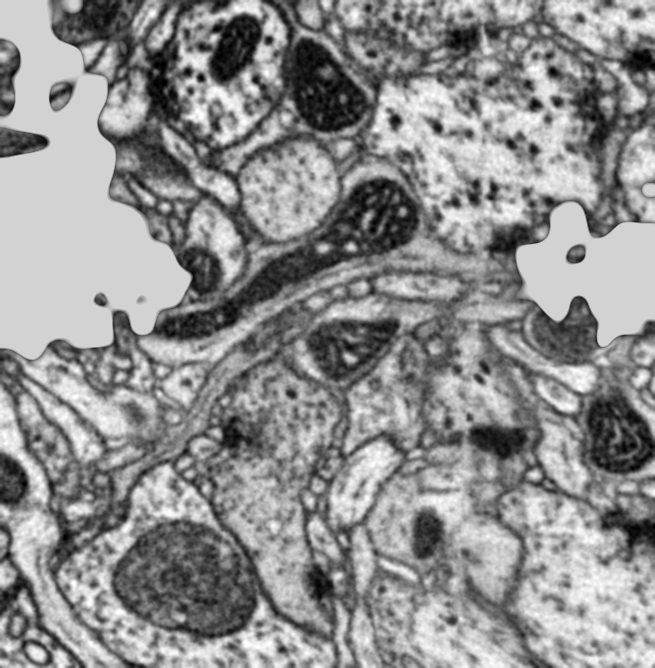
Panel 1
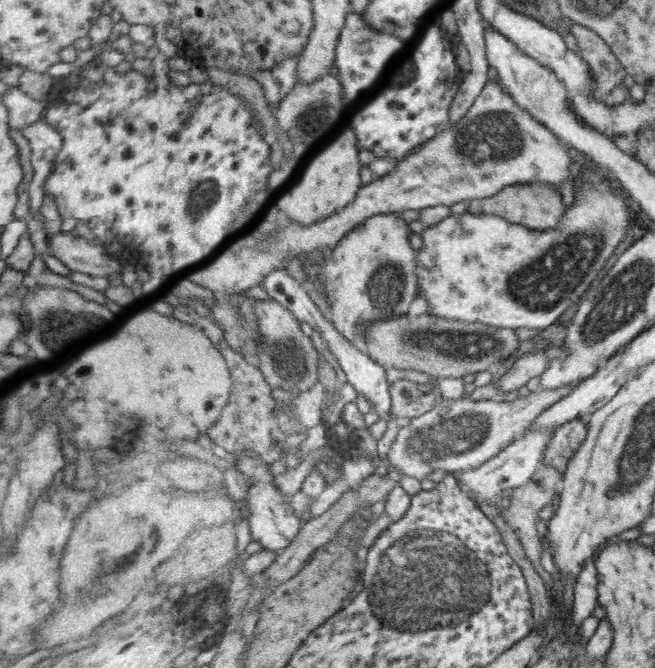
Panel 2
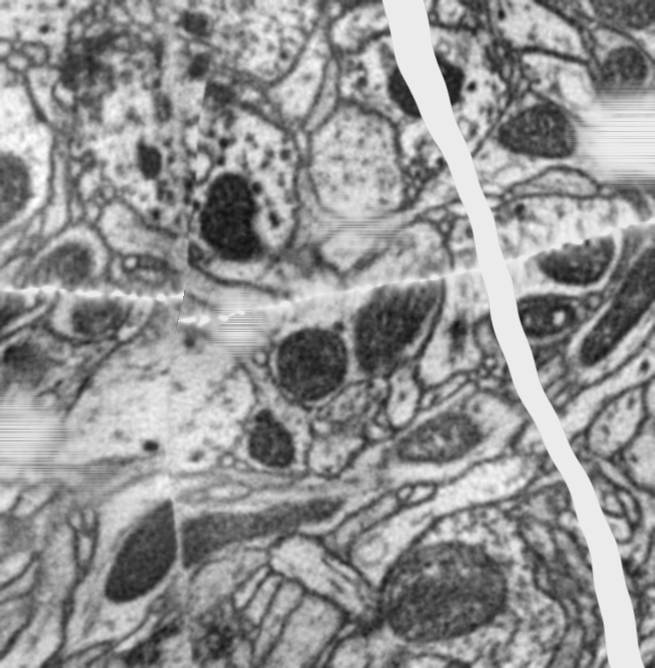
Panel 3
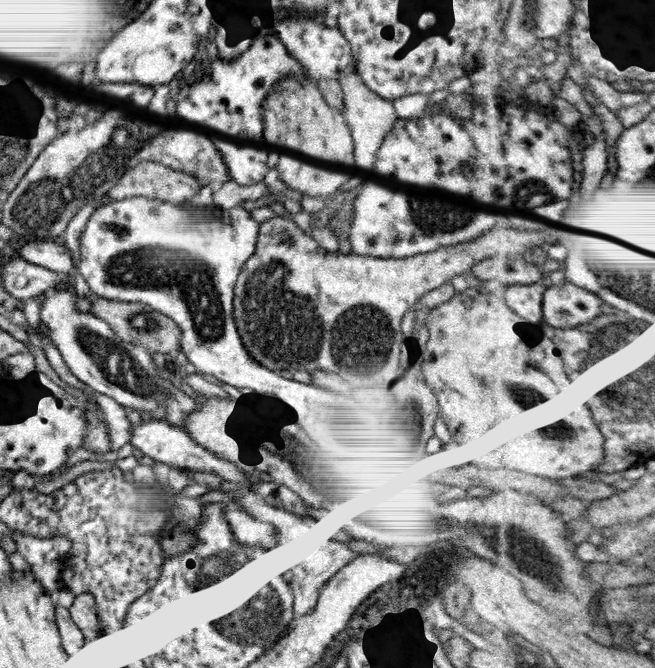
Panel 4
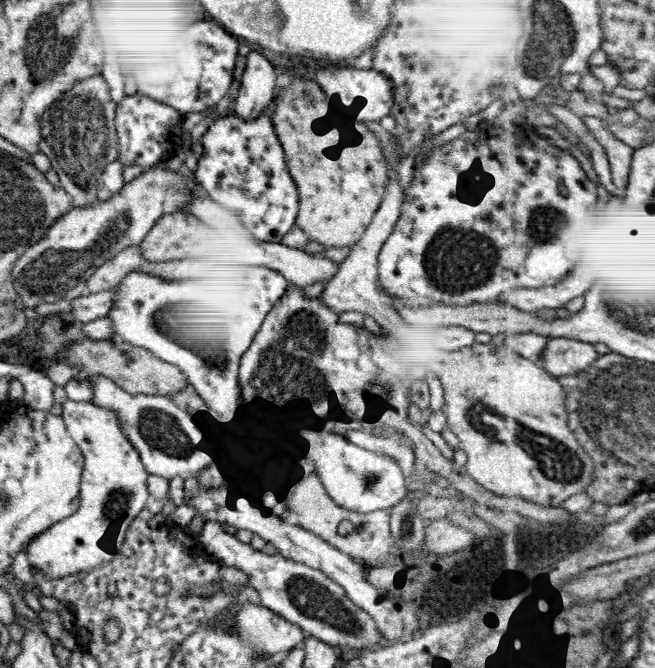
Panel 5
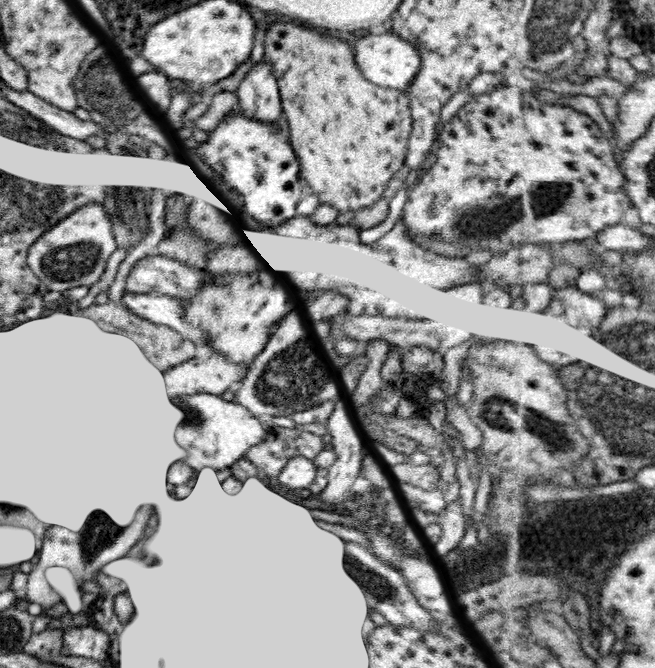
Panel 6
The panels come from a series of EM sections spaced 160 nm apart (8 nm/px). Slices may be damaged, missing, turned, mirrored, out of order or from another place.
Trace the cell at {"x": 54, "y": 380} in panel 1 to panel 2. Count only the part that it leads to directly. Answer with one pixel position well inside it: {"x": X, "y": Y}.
{"x": 460, "y": 433}

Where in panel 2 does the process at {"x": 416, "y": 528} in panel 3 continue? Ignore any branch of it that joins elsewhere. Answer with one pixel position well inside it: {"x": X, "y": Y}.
{"x": 511, "y": 469}

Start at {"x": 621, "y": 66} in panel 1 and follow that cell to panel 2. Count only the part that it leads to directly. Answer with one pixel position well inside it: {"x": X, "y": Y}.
{"x": 21, "y": 111}

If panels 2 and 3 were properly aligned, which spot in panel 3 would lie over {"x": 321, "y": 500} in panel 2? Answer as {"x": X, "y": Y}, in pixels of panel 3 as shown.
{"x": 339, "y": 507}

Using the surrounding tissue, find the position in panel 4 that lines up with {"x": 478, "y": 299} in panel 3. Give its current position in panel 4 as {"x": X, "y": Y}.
{"x": 190, "y": 298}

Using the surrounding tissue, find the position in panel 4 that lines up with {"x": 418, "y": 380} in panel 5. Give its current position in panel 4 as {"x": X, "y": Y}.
{"x": 407, "y": 326}

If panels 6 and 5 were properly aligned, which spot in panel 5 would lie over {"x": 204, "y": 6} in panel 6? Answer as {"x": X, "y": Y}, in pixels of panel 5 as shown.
{"x": 198, "y": 38}

